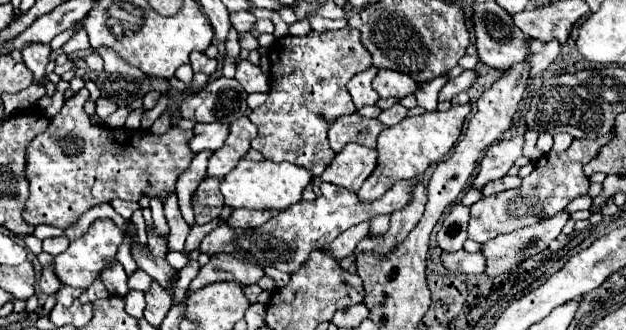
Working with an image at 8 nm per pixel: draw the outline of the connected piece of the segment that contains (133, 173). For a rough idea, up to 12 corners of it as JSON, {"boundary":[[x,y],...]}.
{"boundary":[[89,90],[27,148],[27,224],[175,190],[191,130],[89,124]]}

